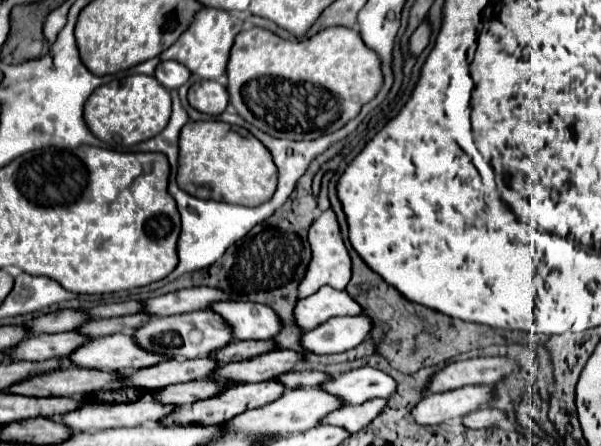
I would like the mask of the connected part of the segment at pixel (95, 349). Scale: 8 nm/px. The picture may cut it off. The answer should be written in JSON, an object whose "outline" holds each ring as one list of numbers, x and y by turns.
{"outline":[[115,333,91,339,87,345,79,347,73,355,69,355,69,359,77,367,133,373,143,367,151,367,165,357,159,357,159,353,147,353,147,349,139,349,133,335]]}

